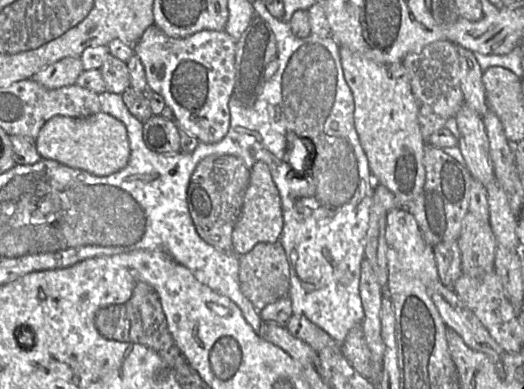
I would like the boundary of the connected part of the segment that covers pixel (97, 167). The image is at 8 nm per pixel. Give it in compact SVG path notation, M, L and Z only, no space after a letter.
M104 112L83 118L54 116L41 128L34 143L42 158L96 176L108 176L123 169L129 162L131 152L124 123Z

